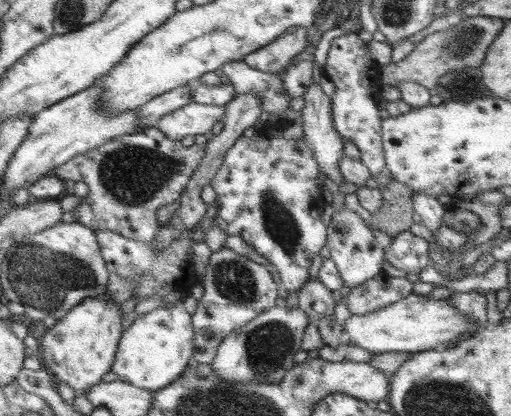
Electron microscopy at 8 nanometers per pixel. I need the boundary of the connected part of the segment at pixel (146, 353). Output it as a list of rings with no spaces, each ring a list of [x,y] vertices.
[[[172,302],[170,308],[162,304],[134,318],[128,332],[124,332],[112,372],[120,378],[120,382],[128,382],[136,388],[158,392],[178,382],[182,374],[188,370],[188,366],[194,364],[192,352],[194,352],[192,316],[186,314],[182,302]]]

